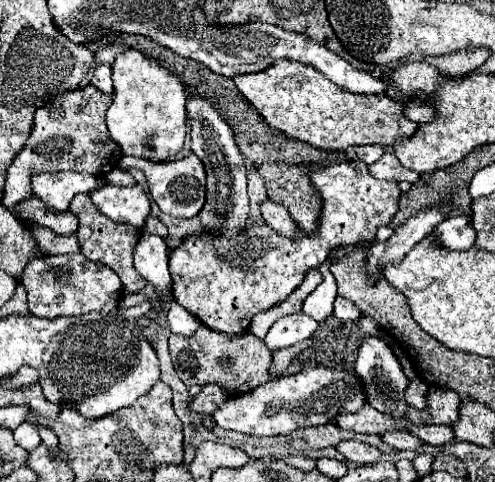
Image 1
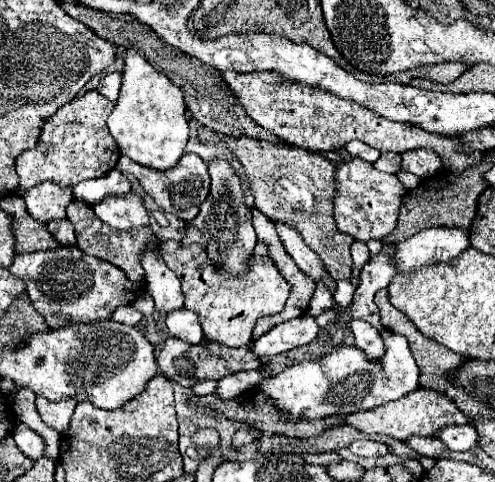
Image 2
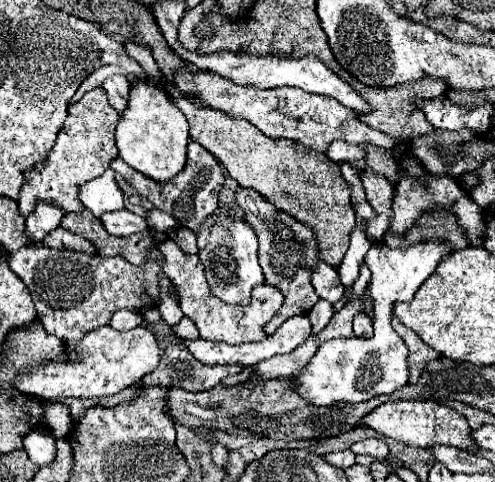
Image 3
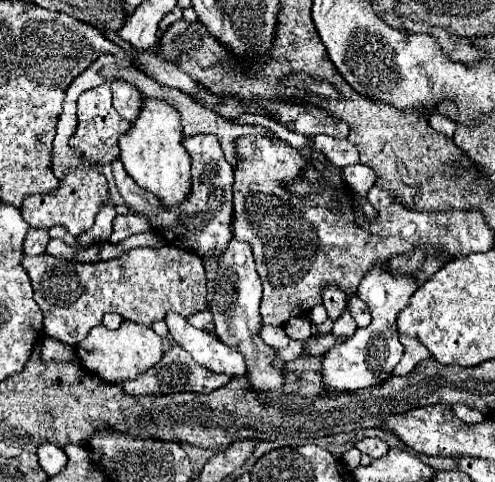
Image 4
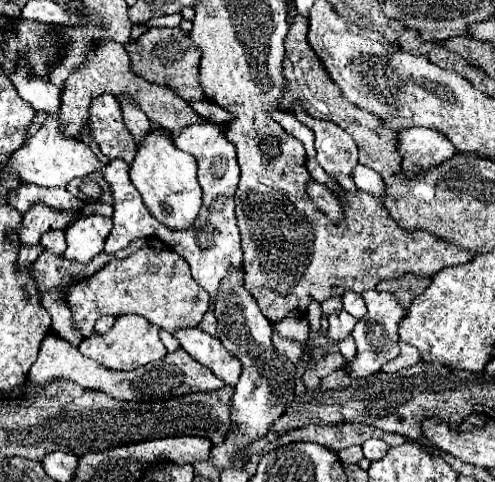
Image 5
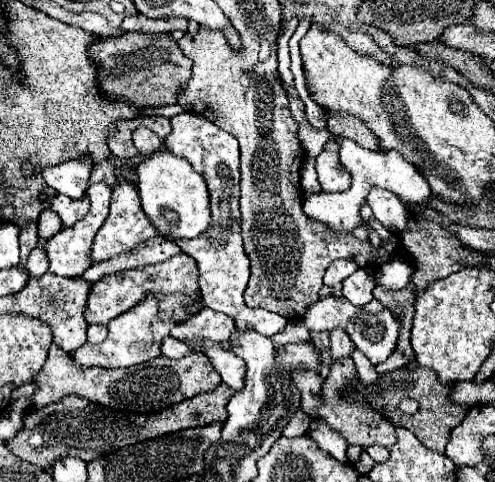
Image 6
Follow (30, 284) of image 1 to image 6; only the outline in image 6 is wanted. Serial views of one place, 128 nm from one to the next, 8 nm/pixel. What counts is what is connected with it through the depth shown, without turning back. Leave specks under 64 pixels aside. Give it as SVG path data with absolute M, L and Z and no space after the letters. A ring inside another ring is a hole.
M176 254L160 264L150 264L150 266L142 266L142 268L130 268L126 272L120 274L110 274L100 278L86 300L86 308L84 308L84 318L88 324L102 324L106 326L112 318L128 312L130 308L134 308L138 302L144 300L144 296L148 292L152 292L158 298L158 308L160 308L160 318L164 322L186 322L192 312L188 310L188 306L174 306L174 294L192 302L198 298L198 268L196 262L186 256L186 254Z

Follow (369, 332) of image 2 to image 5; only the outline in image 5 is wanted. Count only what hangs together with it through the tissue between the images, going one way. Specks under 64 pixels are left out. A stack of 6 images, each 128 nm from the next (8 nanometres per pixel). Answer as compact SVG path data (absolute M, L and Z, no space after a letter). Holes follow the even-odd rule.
M346 292L342 296L342 304L344 304L344 310L348 314L352 314L354 318L358 318L358 320L366 314L366 304L364 304L364 300L358 292Z

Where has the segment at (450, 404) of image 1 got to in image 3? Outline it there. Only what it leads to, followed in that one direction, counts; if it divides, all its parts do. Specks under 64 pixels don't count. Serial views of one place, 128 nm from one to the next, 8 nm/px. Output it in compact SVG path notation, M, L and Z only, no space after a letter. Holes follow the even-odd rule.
M390 400L374 408L364 424L388 438L400 440L408 446L418 446L418 448L430 448L432 444L446 444L446 446L456 446L468 452L476 452L478 448L474 446L470 438L470 426L466 424L464 416L460 416L454 408L448 408L444 404L432 402L432 400Z

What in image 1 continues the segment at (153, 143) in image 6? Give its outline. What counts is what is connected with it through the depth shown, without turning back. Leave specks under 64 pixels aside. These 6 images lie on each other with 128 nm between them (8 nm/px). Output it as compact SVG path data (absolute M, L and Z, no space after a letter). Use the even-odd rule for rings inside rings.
M98 64L92 76L92 86L96 86L98 90L102 90L104 94L112 94L114 86L112 86L112 68L108 64Z

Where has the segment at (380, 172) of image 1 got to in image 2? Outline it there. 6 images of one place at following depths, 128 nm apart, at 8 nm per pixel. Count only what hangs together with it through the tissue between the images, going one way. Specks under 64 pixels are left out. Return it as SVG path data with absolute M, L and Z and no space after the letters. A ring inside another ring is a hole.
M384 152L380 154L380 158L374 162L374 166L380 170L380 172L388 172L388 174L394 174L402 168L402 158L400 154L394 154L394 152Z

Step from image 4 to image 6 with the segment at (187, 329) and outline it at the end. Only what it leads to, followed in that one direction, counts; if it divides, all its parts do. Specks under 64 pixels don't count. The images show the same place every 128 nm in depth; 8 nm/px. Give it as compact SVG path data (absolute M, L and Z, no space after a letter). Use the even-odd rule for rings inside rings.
M184 340L184 342L192 350L198 350L204 356L208 356L208 360L214 366L214 370L222 376L224 384L232 386L234 390L240 390L244 386L246 364L234 352L228 352L228 350L220 348L220 344L216 344L212 340ZM230 380L234 380L234 382L230 382Z

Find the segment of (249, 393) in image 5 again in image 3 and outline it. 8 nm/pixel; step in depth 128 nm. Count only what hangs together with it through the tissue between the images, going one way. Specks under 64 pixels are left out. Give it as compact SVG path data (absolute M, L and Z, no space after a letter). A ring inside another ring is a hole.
M220 202L220 212L214 216L214 222L208 226L210 230L208 244L204 250L198 252L198 256L200 262L204 264L204 274L208 278L214 296L218 296L222 302L228 304L248 304L252 288L264 282L264 274L256 256L258 240L254 228L246 220L236 218L232 208L226 210L226 206L228 204Z

